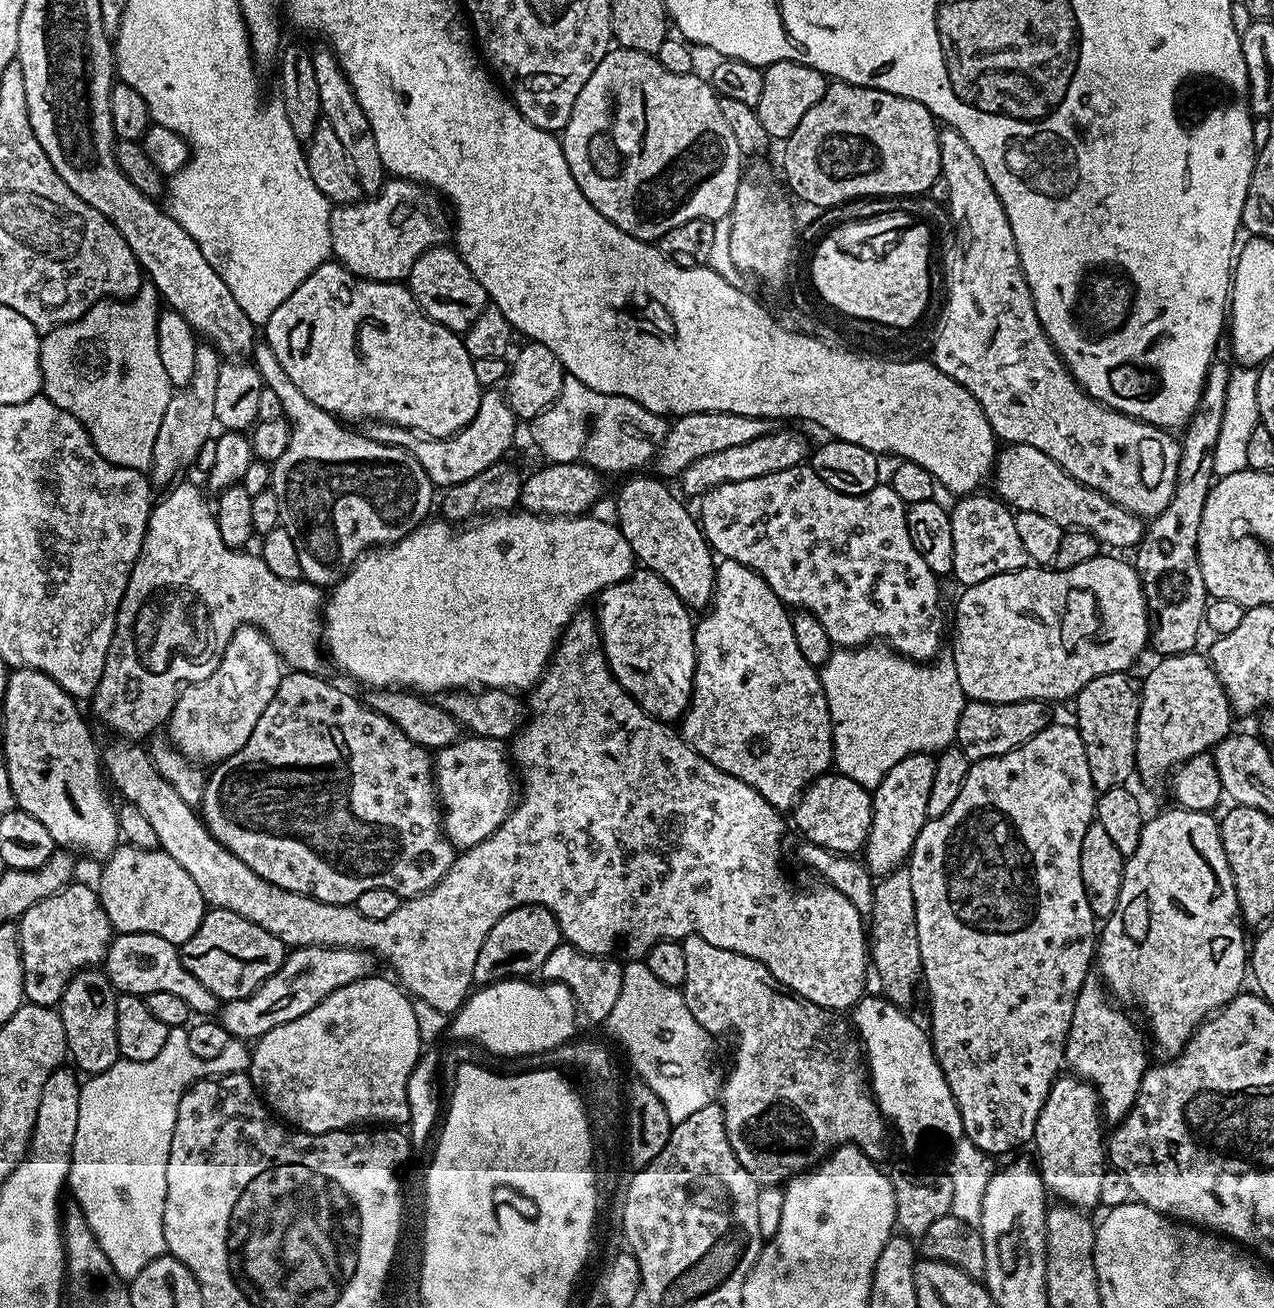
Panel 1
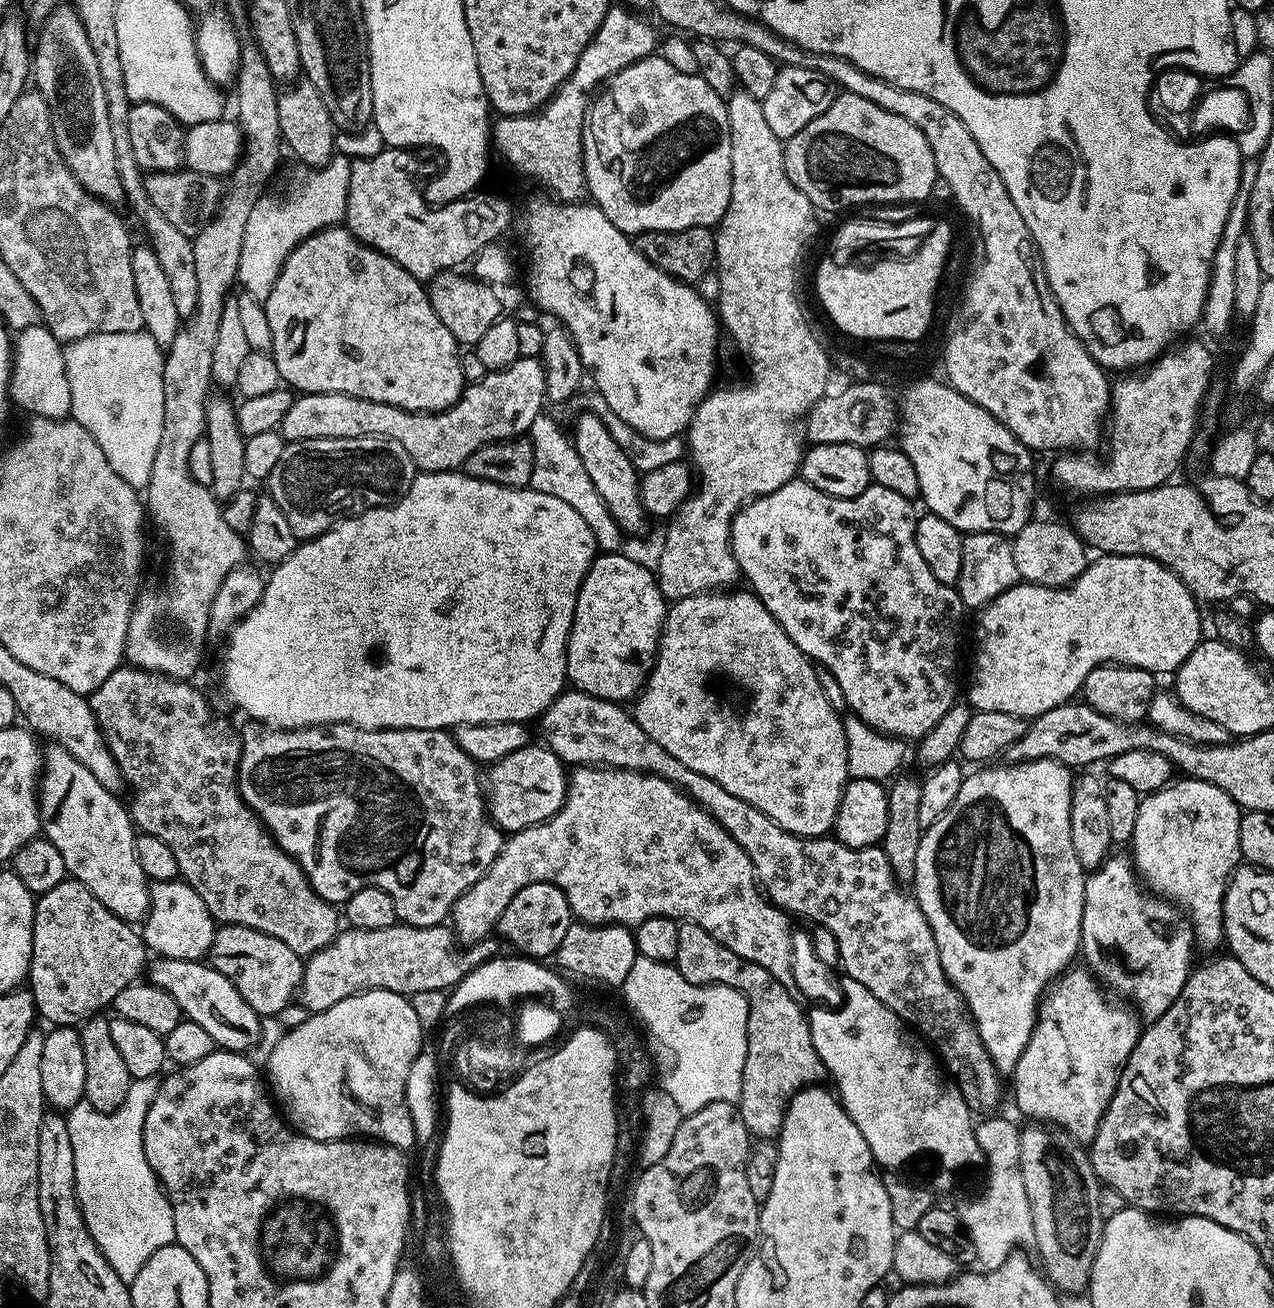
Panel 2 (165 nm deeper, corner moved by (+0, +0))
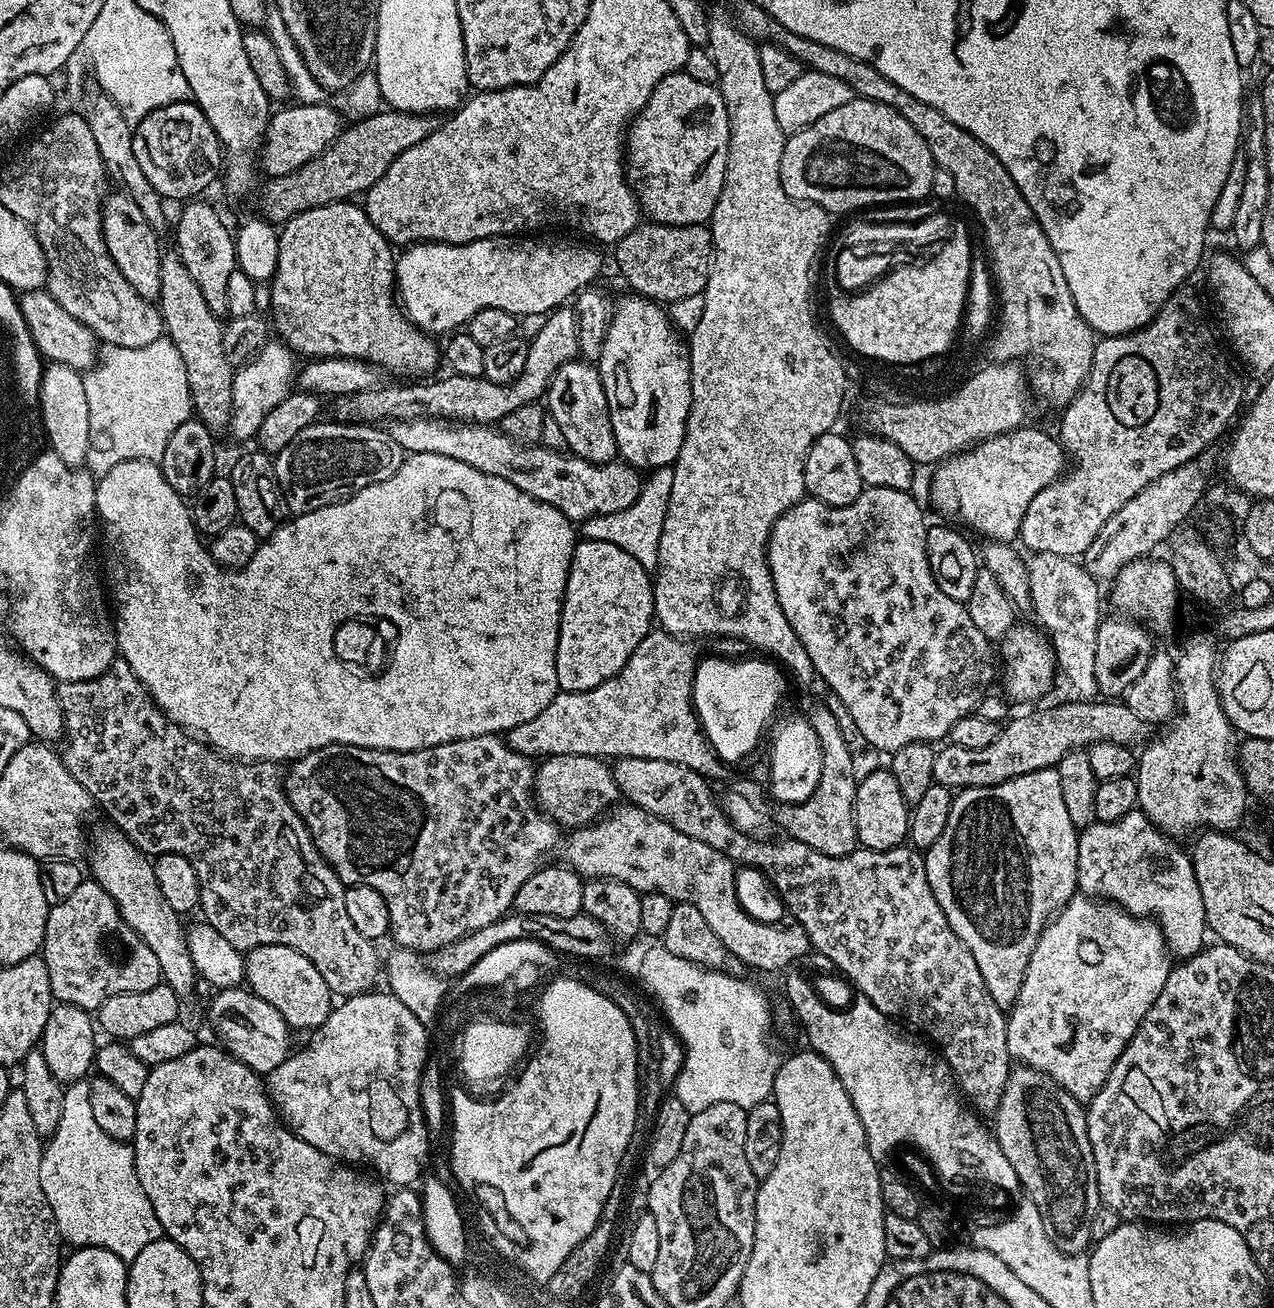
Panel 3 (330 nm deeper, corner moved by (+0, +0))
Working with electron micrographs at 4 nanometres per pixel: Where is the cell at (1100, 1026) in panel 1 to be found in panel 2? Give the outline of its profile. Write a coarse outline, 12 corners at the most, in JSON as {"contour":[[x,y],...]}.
{"contour":[[1127,855],[1084,881],[1080,952],[1151,1022],[1194,967],[1194,925]]}

